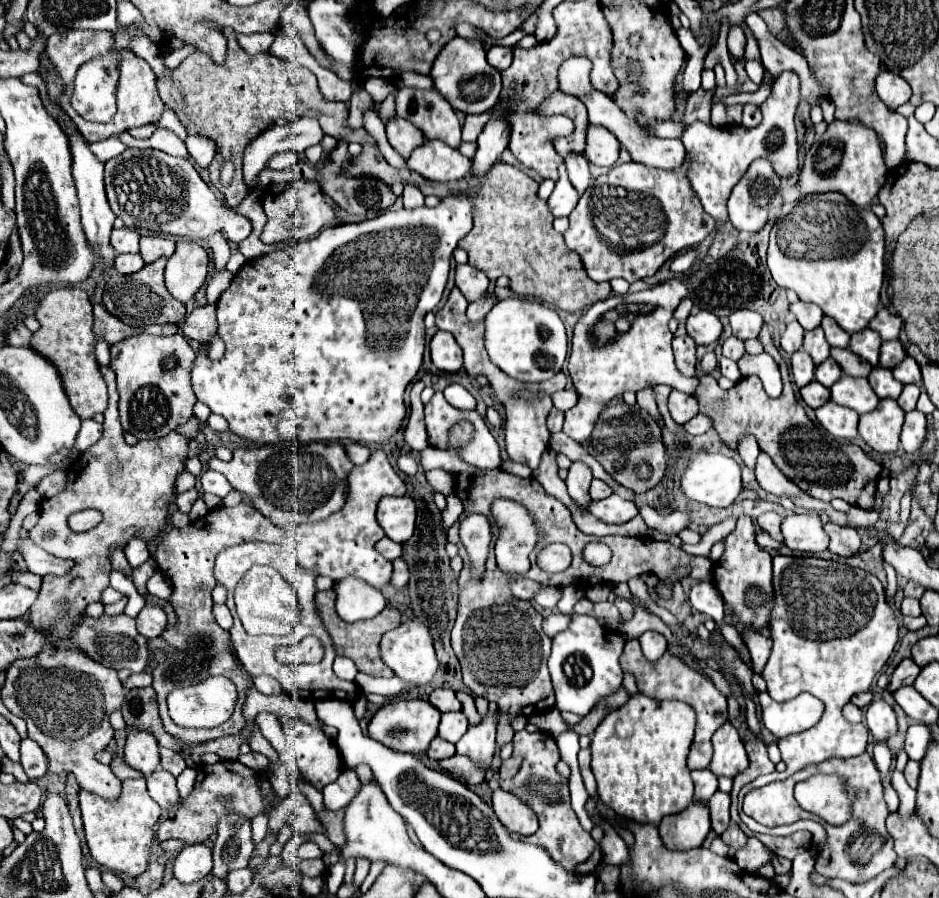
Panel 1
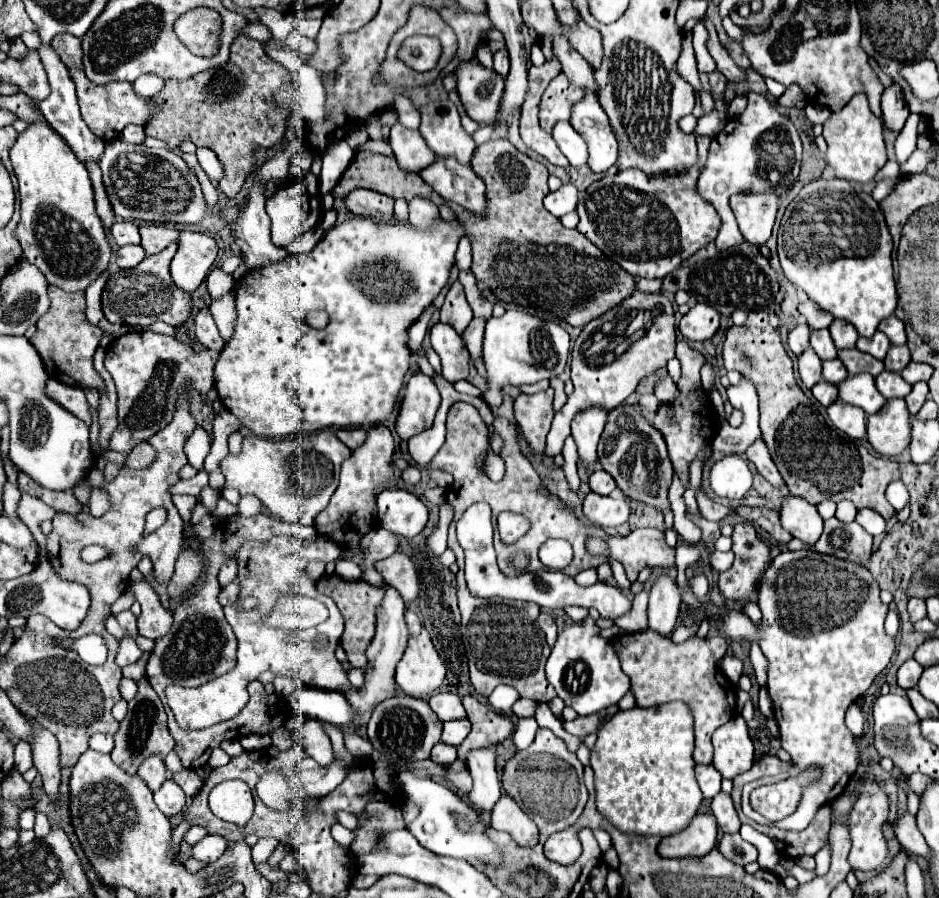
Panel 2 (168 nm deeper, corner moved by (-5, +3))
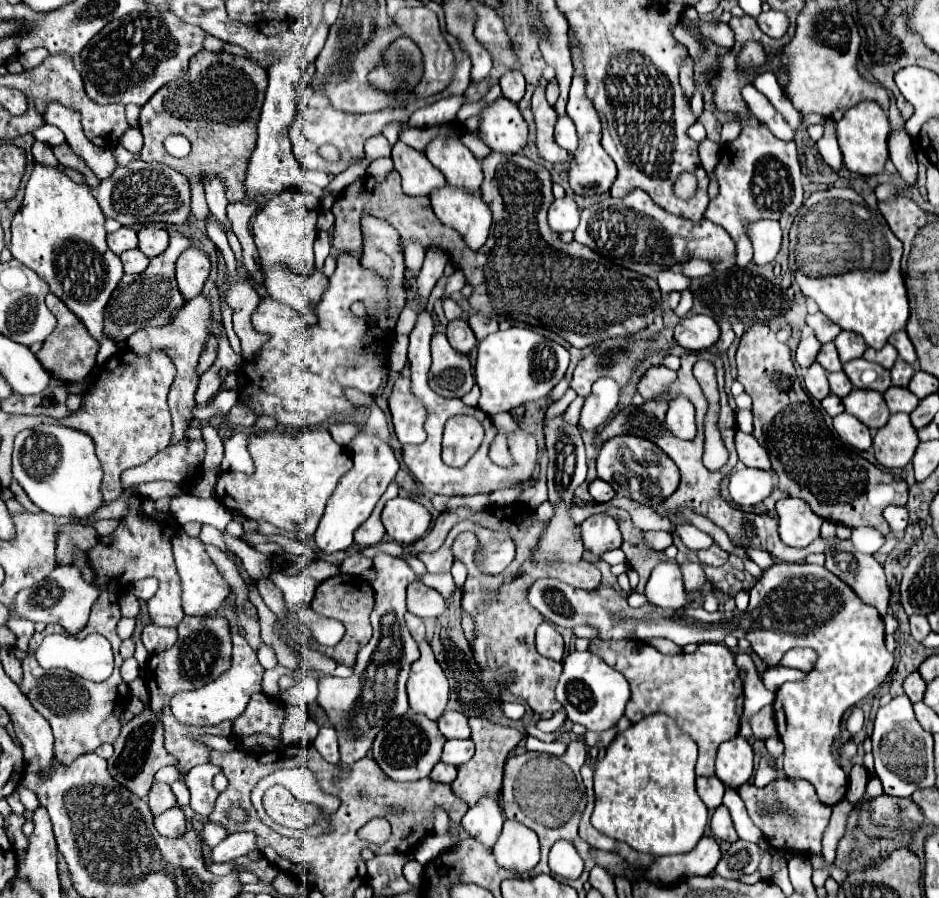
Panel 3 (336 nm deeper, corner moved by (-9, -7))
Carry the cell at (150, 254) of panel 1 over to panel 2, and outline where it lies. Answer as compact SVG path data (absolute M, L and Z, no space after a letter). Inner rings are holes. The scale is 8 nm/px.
M140 226L140 236L142 236L142 248L146 250L146 254L158 254L168 244L178 240L178 230L166 228L166 226Z

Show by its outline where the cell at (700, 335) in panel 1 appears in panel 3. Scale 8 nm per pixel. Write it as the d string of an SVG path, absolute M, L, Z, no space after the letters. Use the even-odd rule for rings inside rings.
M710 316L682 318L674 328L674 340L686 350L708 350L720 338L720 328Z

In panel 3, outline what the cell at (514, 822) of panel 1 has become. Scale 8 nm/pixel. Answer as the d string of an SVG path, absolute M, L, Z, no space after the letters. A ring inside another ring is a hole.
M506 820L502 834L494 846L498 866L514 872L530 872L540 860L540 844L536 832L520 822Z

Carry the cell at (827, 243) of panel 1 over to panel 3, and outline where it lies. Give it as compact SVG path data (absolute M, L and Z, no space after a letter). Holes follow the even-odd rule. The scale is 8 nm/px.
M828 188L812 194L798 210L790 228L790 268L804 296L812 298L820 310L842 330L860 334L868 346L880 350L894 332L906 328L910 304L900 268L902 242L892 234L884 216L872 210L852 188Z

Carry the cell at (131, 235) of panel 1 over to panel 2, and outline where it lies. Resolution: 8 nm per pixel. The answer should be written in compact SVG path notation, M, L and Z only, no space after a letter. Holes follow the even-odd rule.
M118 222L112 226L112 240L116 246L126 246L126 244L140 244L140 234L138 226L134 222Z

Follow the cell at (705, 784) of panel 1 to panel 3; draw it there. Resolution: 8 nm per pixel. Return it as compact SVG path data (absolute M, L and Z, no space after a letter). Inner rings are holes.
M710 776L710 778L696 778L696 788L698 788L698 794L702 798L702 802L714 810L722 804L722 796L724 796L724 790L726 786L716 778L716 776Z

